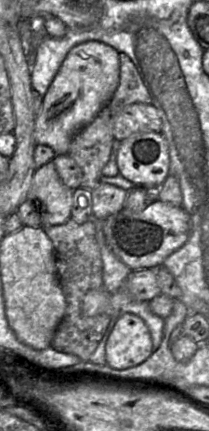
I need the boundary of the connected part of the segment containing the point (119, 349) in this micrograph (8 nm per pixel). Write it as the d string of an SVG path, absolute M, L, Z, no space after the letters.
M122 313L109 335L105 350L106 364L114 369L128 369L146 361L154 349L144 320L133 313Z

